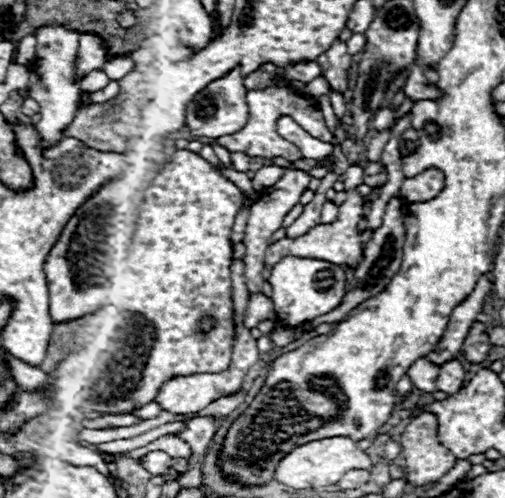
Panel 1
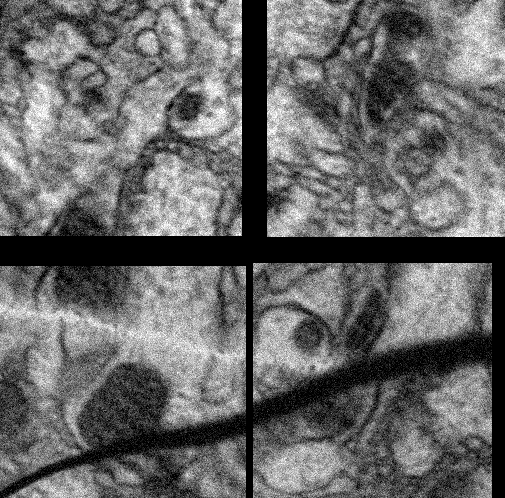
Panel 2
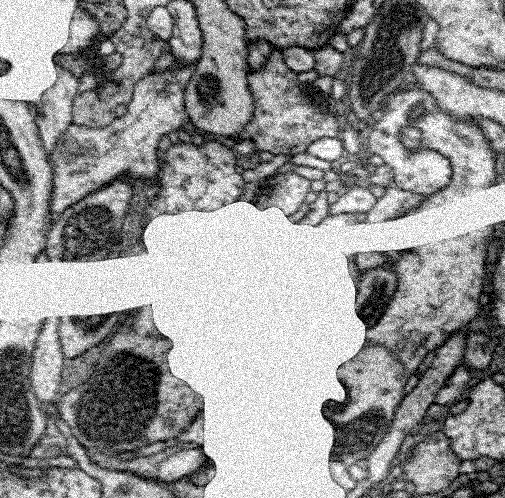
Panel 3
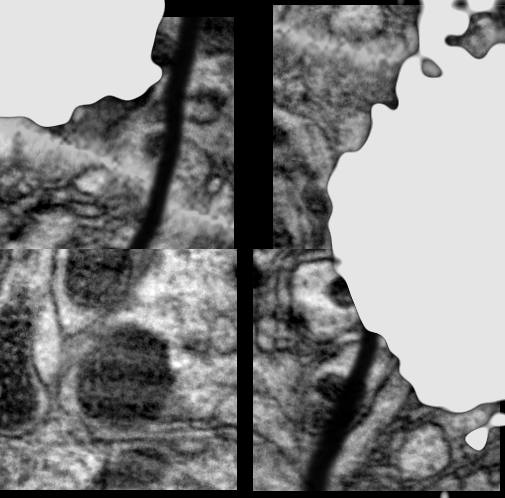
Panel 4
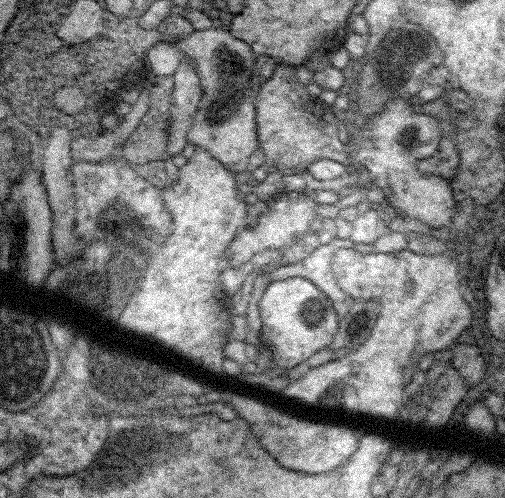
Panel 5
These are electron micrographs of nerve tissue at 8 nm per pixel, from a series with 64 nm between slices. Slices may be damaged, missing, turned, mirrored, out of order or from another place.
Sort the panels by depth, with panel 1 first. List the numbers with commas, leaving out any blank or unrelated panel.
1, 2, 3, 4, 5

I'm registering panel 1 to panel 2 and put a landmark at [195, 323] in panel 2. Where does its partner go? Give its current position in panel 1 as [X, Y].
[206, 266]

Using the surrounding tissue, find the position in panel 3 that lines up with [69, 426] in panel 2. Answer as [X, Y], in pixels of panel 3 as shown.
[66, 416]

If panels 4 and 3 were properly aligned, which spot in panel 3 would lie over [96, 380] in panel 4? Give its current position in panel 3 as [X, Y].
[95, 407]

